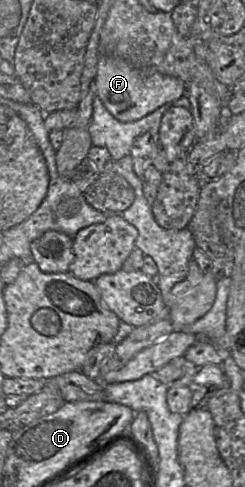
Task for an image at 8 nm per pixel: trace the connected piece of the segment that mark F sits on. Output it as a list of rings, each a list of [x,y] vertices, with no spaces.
[[[113,57],[99,58],[95,86],[96,96],[108,112],[120,122],[137,121],[162,105],[180,99],[186,93],[186,84],[177,77],[140,70],[122,59]]]

